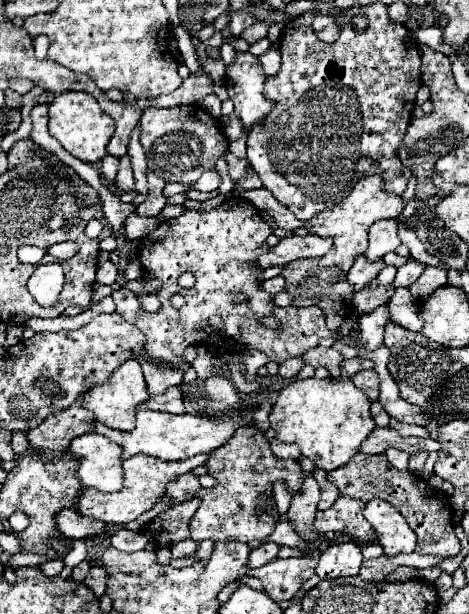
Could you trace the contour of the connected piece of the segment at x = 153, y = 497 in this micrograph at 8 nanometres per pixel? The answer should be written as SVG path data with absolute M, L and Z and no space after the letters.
M200 454L200 456L192 456L186 458L182 462L164 462L164 460L156 460L150 456L132 456L126 462L122 462L122 470L124 470L124 486L118 492L112 494L100 494L96 490L82 490L76 502L76 512L80 516L92 518L92 520L102 520L106 524L124 524L130 520L136 520L138 516L142 516L144 512L152 510L154 504L160 500L160 496L164 494L164 488L170 480L176 480L178 476L190 472L196 466L206 464L206 460L210 458L210 454Z

